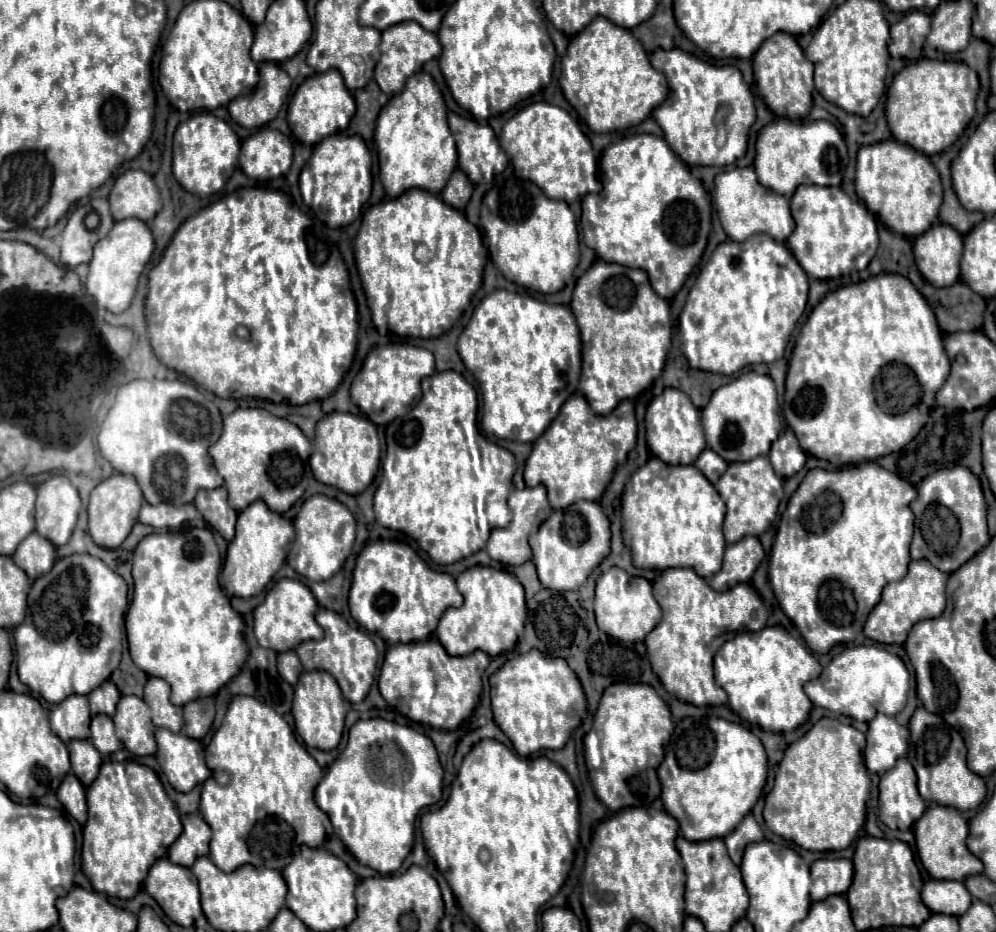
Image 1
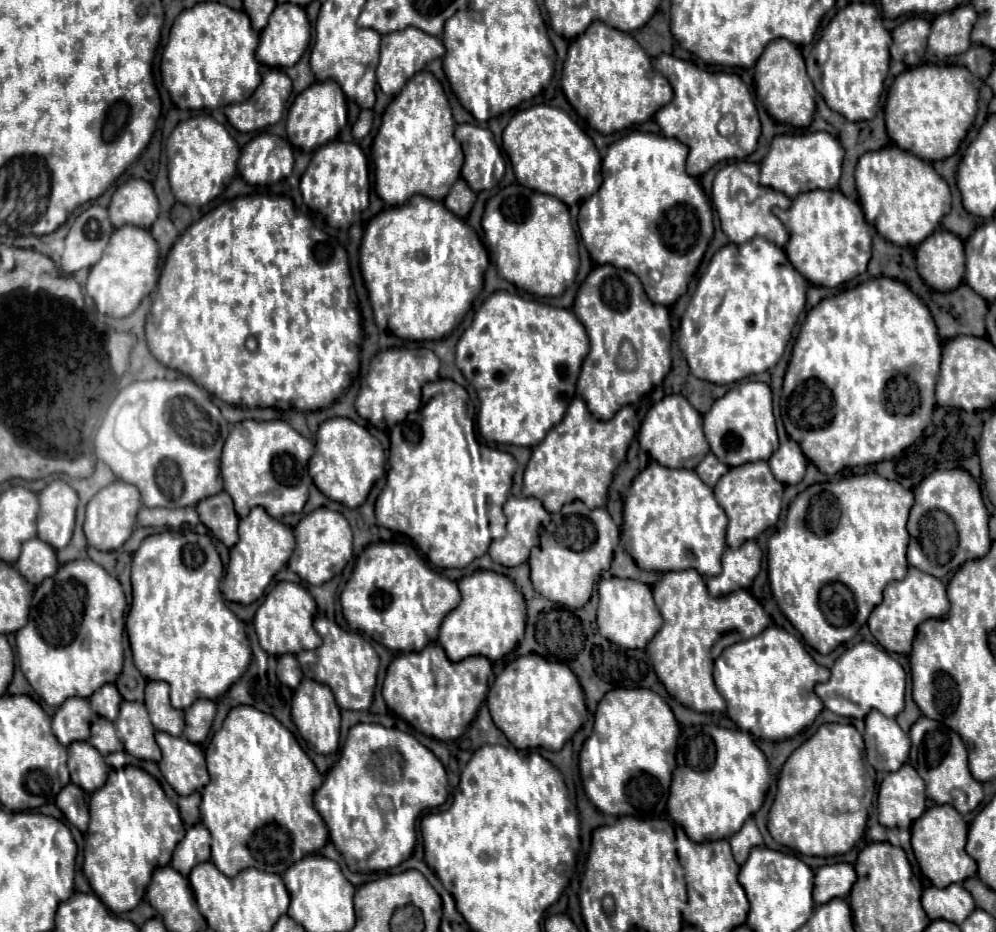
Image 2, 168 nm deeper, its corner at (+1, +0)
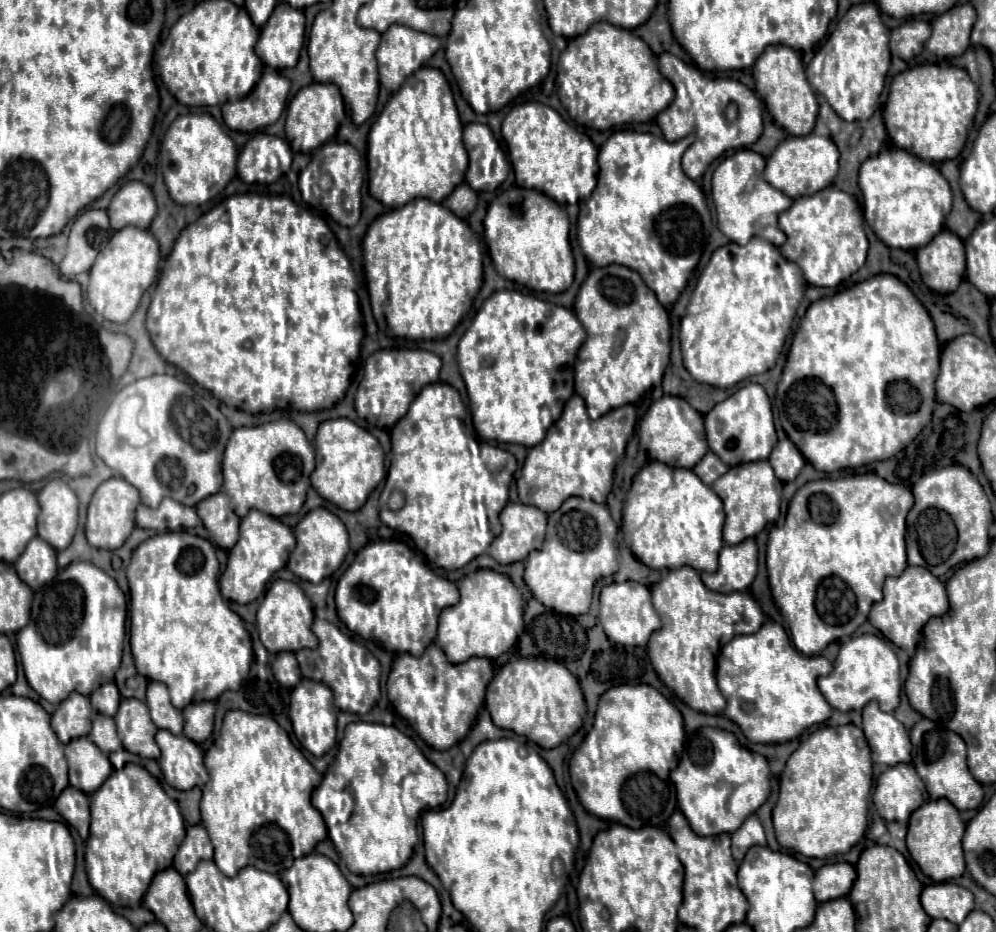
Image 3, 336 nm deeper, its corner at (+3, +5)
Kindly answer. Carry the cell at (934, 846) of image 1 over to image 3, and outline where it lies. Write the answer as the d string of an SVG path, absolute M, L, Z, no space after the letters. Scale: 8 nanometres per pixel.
M946 798L930 800L910 816L910 826L906 836L908 852L912 860L920 866L920 870L934 882L960 878L964 874L966 863L962 852L962 836L965 828L966 825L962 822L958 810Z

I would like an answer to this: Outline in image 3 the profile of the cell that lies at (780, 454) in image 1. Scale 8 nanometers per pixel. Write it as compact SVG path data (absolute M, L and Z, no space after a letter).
M788 438L776 444L776 448L772 450L768 462L774 468L776 478L782 480L782 482L792 482L798 476L798 472L804 468L804 464L806 464L806 460L800 454L800 450Z

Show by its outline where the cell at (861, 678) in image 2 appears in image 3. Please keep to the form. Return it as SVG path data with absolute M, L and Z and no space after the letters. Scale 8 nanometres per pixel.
M862 634L850 638L840 646L840 652L834 660L832 674L818 680L828 704L840 712L862 710L866 702L878 702L886 712L894 712L900 702L900 666L892 648L874 634Z

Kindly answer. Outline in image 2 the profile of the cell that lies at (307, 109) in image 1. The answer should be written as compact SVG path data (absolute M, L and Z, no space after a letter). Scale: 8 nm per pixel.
M336 81L312 83L308 89L304 89L296 97L296 101L288 109L288 117L286 117L288 141L302 151L314 151L320 145L336 139L344 125L346 125L346 97Z

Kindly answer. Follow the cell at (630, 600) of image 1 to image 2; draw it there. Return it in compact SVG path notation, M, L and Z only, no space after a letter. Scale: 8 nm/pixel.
M606 577L598 583L598 597L598 631L612 643L624 649L644 649L648 639L652 639L652 635L660 629L662 619L660 611L656 611L650 585L634 579Z

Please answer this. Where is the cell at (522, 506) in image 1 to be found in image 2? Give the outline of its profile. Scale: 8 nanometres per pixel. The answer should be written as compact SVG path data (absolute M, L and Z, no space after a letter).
M508 497L504 513L508 517L506 535L494 539L488 553L496 563L516 567L528 561L530 549L538 543L540 529L550 521L550 513L536 497Z

